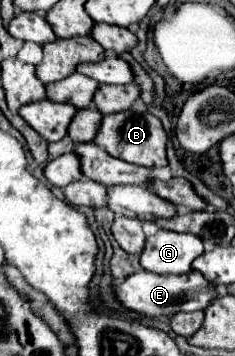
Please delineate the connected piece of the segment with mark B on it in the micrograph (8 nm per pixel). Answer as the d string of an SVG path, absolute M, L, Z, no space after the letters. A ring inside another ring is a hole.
M123 110L123 112L115 112L111 116L103 116L103 124L93 140L97 146L101 146L105 152L109 152L111 156L137 164L137 166L165 166L167 164L167 132L163 130L163 124L159 118L155 118L149 112L133 112L133 110Z

